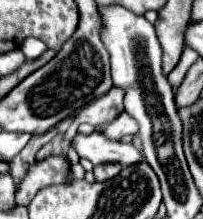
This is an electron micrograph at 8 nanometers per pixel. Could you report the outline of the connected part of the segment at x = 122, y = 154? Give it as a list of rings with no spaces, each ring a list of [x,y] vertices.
[[[98,131],[88,135],[88,137],[78,133],[74,137],[74,145],[76,145],[78,155],[90,159],[94,165],[120,163],[122,167],[130,167],[130,165],[138,165],[144,161],[144,155],[132,143],[106,139]]]

